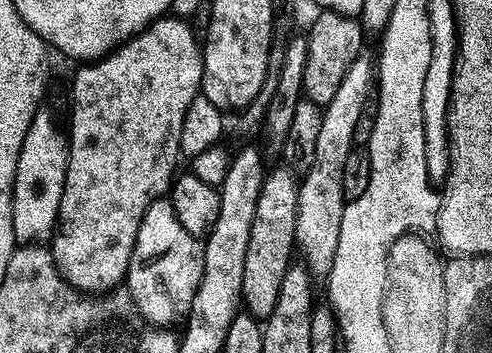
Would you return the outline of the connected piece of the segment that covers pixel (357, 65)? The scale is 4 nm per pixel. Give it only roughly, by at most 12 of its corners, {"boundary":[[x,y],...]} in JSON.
{"boundary":[[366,56],[322,111],[316,160],[298,183],[294,244],[325,279],[336,260],[344,163],[372,96]]}

